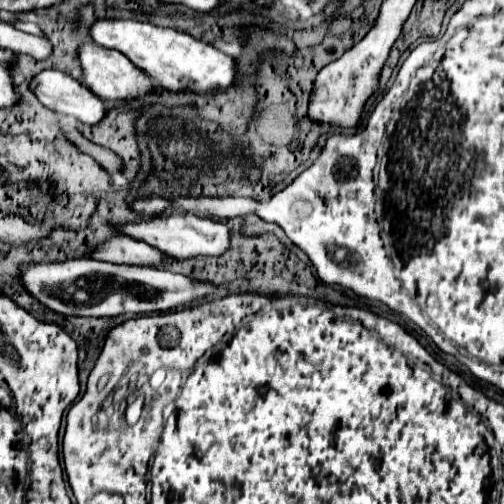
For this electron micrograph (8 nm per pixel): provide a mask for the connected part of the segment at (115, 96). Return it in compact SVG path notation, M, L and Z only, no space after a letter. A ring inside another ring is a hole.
M86 42L76 50L76 56L80 62L78 80L84 86L88 86L88 90L98 94L100 100L128 100L128 98L150 94L154 90L154 82L148 78L148 74L138 70L132 62L128 62L128 58L124 54L120 54L116 50L106 50L102 46Z

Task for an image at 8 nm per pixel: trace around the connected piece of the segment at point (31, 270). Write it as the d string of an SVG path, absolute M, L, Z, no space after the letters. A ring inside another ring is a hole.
M74 258L66 262L20 264L20 286L40 300L42 306L64 316L104 318L118 314L162 314L170 308L186 306L190 300L204 298L214 292L212 286L194 282L182 274L168 270L98 262L90 258Z

